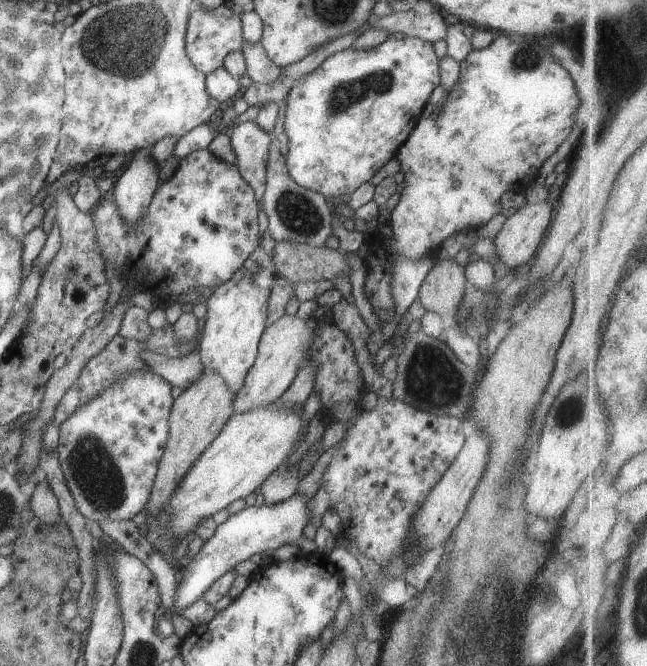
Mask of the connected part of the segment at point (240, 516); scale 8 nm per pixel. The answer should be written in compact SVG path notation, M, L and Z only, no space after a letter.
M297 493L275 505L264 504L260 507L253 505L230 515L225 522L216 527L214 536L203 544L201 551L192 557L188 565L178 570L176 603L174 608L168 611L171 614L178 614L179 610L200 599L203 592L206 592L217 578L252 555L272 553L284 544L299 546L301 555L316 553L316 544L313 540L307 539L303 531L312 518L308 509L310 500L310 497Z

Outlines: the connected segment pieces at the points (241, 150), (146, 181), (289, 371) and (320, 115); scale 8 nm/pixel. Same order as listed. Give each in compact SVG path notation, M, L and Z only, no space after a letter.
M246 121L231 128L228 135L235 152L235 165L259 202L266 190L266 165L273 134L265 131L257 122Z
M140 149L131 156L116 186L114 200L126 222L133 225L146 212L159 187L160 169L151 149Z
M285 314L266 327L257 348L257 357L246 375L242 388L235 394L233 412L243 413L258 407L270 407L290 388L302 364L307 360L307 346L317 319L300 319Z
M393 36L366 50L350 47L329 56L316 70L297 81L287 94L284 130L289 142L285 155L289 175L298 186L325 197L352 194L395 158L422 116L429 96L440 84L439 58L434 47L431 42L416 37Z

